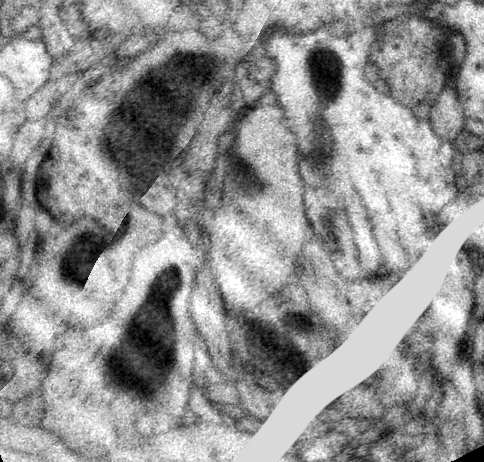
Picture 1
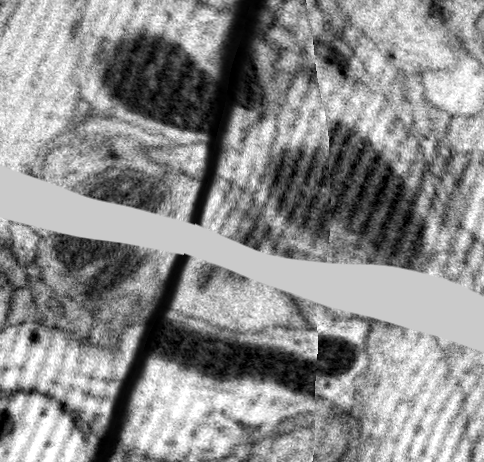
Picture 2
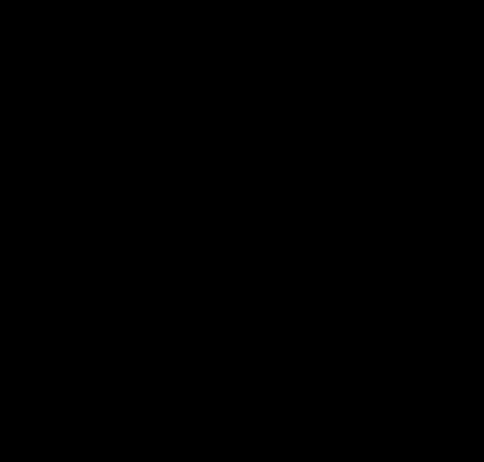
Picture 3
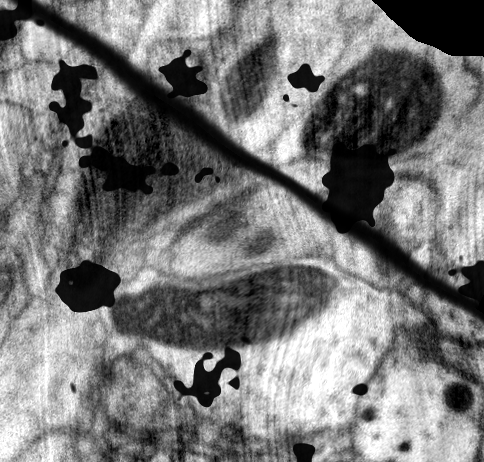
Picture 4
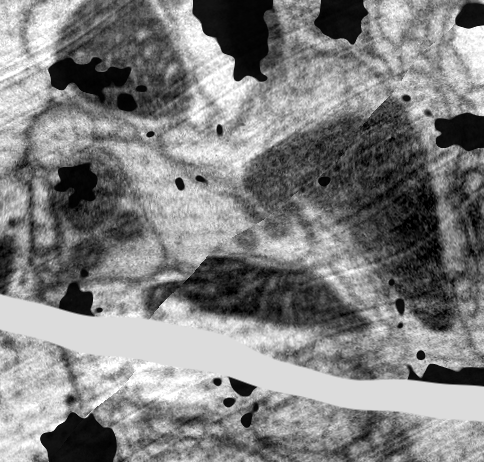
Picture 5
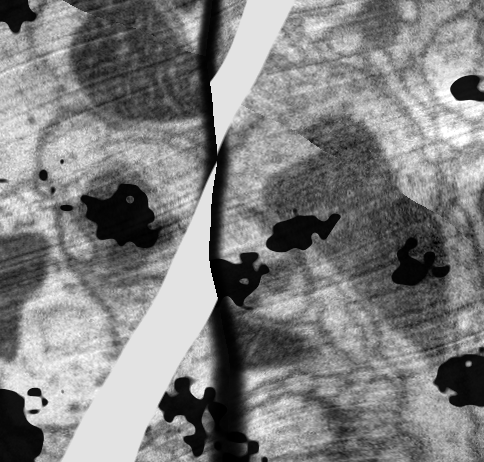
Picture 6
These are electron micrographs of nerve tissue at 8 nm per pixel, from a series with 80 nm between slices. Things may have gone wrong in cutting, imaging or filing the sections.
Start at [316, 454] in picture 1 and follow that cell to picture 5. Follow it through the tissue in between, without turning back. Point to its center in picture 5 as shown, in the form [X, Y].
[45, 237]

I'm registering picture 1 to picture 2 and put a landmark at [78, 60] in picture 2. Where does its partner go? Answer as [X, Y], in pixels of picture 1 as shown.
[148, 441]

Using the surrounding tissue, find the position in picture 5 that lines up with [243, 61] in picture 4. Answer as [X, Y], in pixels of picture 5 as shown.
[271, 19]

